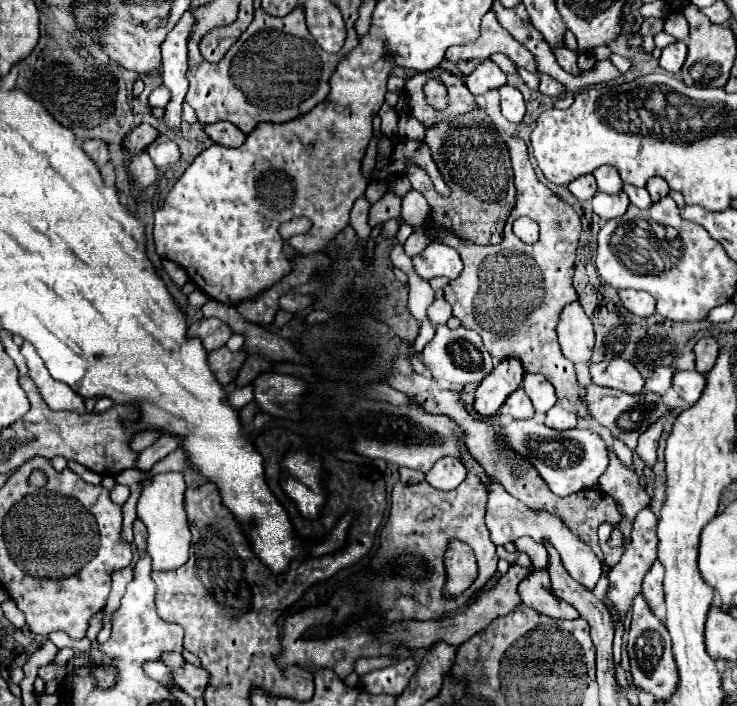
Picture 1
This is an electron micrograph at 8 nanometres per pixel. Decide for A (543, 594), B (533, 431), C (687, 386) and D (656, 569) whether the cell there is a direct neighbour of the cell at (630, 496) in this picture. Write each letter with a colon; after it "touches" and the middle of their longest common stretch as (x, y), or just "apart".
A: apart
B: touches (606, 467)
C: apart
D: apart

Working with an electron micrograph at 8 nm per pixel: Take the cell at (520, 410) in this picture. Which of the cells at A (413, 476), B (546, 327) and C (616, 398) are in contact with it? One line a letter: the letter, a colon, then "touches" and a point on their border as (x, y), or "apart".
A: apart
B: apart
C: apart

